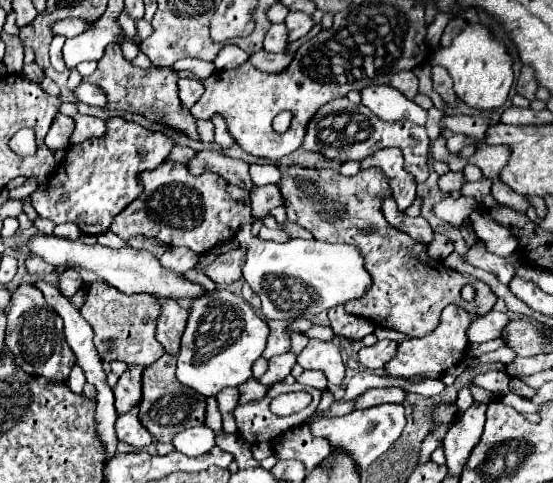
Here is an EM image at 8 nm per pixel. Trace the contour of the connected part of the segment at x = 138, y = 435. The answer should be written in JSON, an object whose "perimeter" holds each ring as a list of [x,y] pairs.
{"perimeter":[[[136,403],[136,407],[132,407],[132,411],[128,411],[124,415],[118,415],[116,435],[118,435],[120,441],[126,441],[134,447],[146,447],[154,439],[152,439],[152,435],[148,435],[148,429],[140,423],[138,411],[140,411],[140,403]]]}

